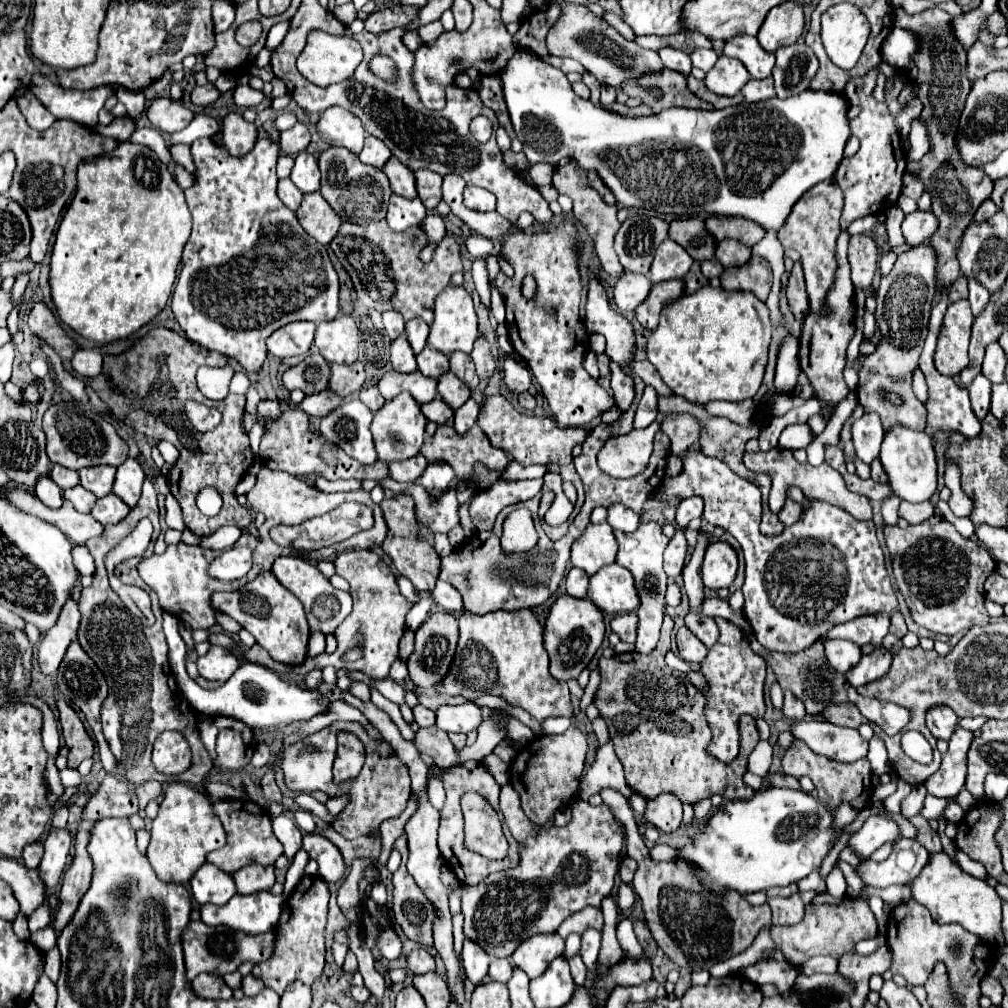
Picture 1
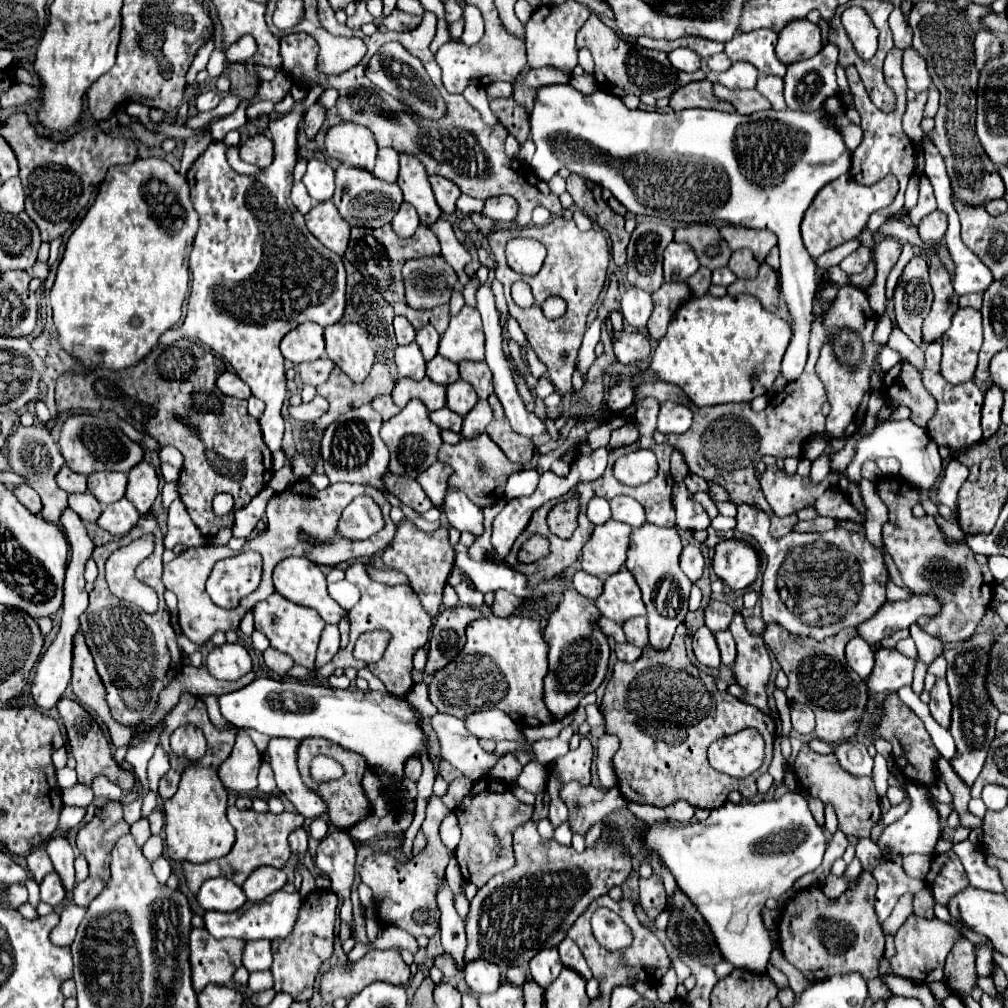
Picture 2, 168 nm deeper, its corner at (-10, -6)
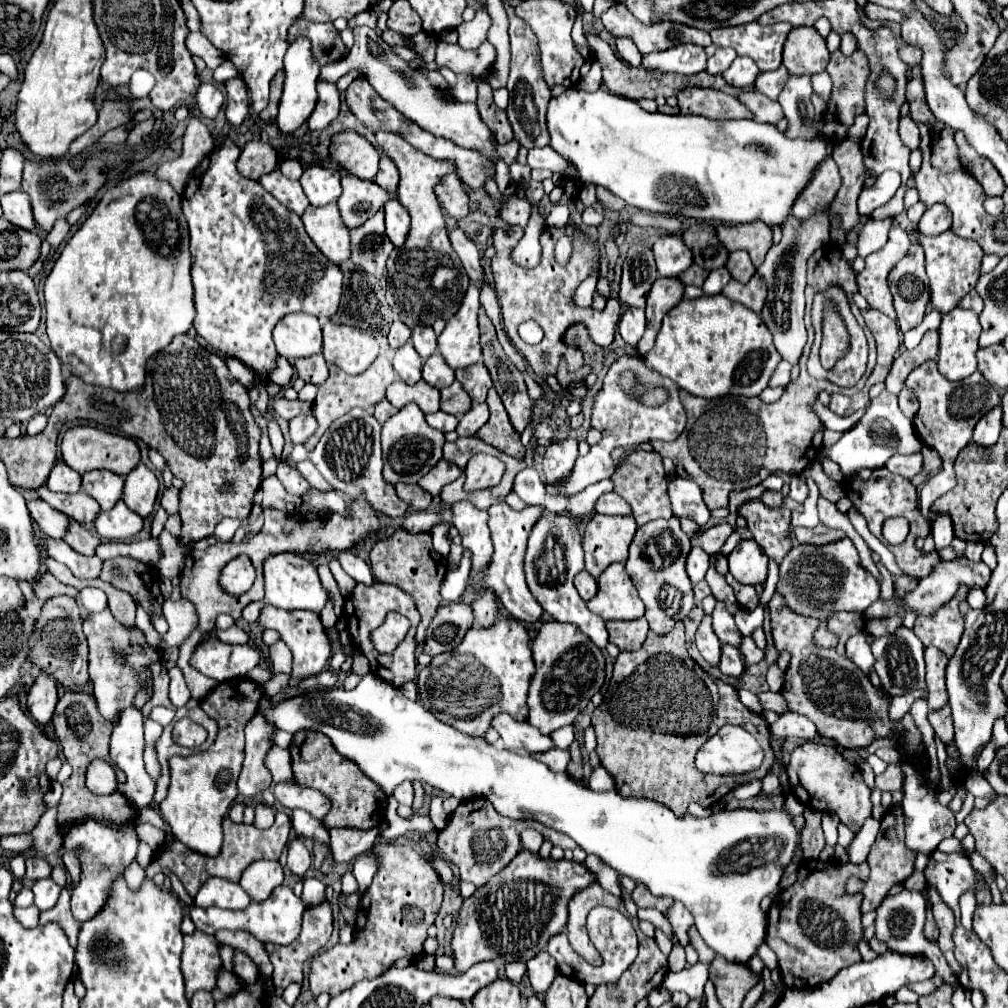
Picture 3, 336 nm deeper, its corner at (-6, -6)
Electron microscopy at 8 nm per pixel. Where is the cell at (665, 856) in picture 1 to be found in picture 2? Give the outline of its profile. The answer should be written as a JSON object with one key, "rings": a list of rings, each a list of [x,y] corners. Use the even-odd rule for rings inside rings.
{"rings":[[[652,874],[650,878],[640,878],[640,904],[648,918],[656,918],[666,906],[666,892],[662,878]]]}

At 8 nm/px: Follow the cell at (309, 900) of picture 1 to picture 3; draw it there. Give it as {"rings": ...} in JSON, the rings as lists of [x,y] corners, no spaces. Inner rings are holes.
{"rings":[[[322,902],[318,906],[306,908],[306,912],[302,916],[302,932],[292,944],[286,944],[286,946],[266,944],[266,952],[268,952],[270,962],[274,966],[274,972],[272,972],[274,986],[284,990],[292,982],[302,984],[302,980],[304,980],[304,962],[308,958],[312,958],[314,954],[318,954],[328,944],[330,936],[332,936],[332,908],[330,908],[330,902]]]}

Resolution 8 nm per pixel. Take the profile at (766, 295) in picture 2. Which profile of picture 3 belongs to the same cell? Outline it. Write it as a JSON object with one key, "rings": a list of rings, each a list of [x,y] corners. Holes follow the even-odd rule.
{"rings":[[[756,272],[750,282],[742,284],[742,282],[736,282],[736,280],[730,280],[724,290],[722,290],[724,296],[728,296],[730,300],[734,302],[740,302],[744,304],[746,308],[754,310],[754,312],[760,312],[762,306],[764,306],[764,300],[766,300],[766,282],[764,278]]]}

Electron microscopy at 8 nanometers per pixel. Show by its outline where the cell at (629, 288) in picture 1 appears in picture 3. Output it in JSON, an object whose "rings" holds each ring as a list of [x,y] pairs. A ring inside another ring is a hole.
{"rings":[[[626,308],[626,312],[620,318],[620,336],[624,338],[624,342],[630,346],[636,346],[644,334],[644,328],[646,328],[644,310],[642,308]]]}

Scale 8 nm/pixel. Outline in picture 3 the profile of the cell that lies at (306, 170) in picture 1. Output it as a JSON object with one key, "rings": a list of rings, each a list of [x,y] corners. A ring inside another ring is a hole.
{"rings":[[[320,164],[308,166],[300,178],[300,184],[312,206],[326,206],[336,202],[342,192],[338,170],[324,168]]]}

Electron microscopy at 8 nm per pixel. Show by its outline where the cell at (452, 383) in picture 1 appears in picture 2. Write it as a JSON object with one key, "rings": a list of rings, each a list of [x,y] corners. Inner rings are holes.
{"rings":[[[456,380],[446,388],[446,406],[460,416],[466,416],[476,402],[478,402],[478,396],[474,388],[464,380]]]}

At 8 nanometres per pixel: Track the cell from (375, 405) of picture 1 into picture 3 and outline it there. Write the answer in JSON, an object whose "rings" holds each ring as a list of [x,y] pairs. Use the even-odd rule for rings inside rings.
{"rings":[[[380,400],[376,406],[374,406],[374,416],[380,424],[384,424],[390,416],[394,416],[398,412],[398,408],[394,408],[388,400]]]}

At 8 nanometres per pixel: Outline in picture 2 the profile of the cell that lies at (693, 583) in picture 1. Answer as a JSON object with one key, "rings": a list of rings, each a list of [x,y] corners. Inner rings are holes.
{"rings":[[[710,602],[706,608],[706,626],[712,632],[720,632],[720,630],[728,630],[730,620],[734,616],[734,610],[728,604],[722,602]]]}

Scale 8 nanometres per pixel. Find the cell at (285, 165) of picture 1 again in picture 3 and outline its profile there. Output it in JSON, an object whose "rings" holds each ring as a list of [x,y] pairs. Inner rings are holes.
{"rings":[[[284,160],[282,164],[280,164],[280,170],[282,170],[282,174],[286,176],[286,178],[292,178],[292,180],[298,180],[300,176],[302,176],[302,164],[298,162],[298,160]]]}

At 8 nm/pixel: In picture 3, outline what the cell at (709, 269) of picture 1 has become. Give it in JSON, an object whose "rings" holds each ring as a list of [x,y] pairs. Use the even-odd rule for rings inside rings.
{"rings":[[[726,268],[712,270],[712,272],[710,272],[710,276],[706,278],[704,286],[702,286],[704,294],[720,294],[720,290],[728,284],[728,280],[730,280],[730,278],[732,278],[732,276],[730,276],[730,272],[728,272]]]}

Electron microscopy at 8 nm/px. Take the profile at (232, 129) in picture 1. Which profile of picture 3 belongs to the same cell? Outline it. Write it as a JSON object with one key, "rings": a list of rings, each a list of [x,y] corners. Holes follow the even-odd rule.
{"rings":[[[252,140],[242,148],[238,158],[238,172],[250,180],[258,180],[258,176],[272,172],[278,166],[278,152],[260,140]]]}

